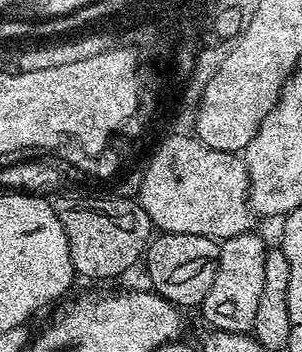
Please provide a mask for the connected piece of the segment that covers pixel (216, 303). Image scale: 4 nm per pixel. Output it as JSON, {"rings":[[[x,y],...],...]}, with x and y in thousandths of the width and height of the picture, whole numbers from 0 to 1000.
{"rings":[[[851,656],[795,662],[728,688],[725,759],[699,815],[666,855],[659,886],[705,935],[735,935],[755,946],[834,949],[844,918],[844,881],[858,875],[858,849],[871,841],[871,747],[884,693]]]}

